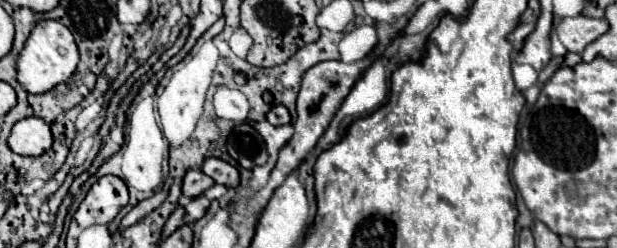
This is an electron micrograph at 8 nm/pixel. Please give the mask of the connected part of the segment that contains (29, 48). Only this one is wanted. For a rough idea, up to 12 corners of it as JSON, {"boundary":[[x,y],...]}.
{"boundary":[[39,21],[17,61],[17,81],[45,93],[79,63],[71,31]]}

